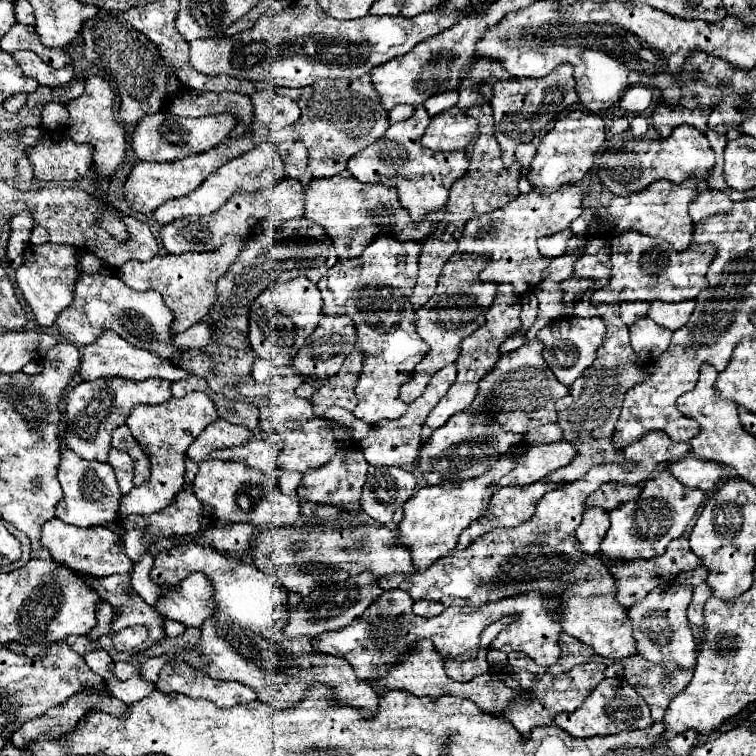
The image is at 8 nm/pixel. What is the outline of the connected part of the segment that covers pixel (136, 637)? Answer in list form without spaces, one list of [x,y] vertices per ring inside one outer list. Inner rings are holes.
[[[135,625],[113,635],[113,645],[117,651],[135,651],[147,639],[147,629]]]

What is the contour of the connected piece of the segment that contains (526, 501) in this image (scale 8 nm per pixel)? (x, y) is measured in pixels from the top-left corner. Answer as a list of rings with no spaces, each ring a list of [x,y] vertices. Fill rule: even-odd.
[[[549,477],[539,479],[527,487],[503,487],[491,499],[491,507],[479,519],[481,527],[485,525],[487,531],[495,527],[519,527],[529,521],[535,513],[537,501],[551,489],[565,485],[565,481],[551,481]]]

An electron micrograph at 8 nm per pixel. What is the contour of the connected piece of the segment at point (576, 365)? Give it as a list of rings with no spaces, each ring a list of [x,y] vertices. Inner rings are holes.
[[[563,317],[563,319],[547,323],[537,333],[537,339],[545,345],[543,347],[545,363],[555,373],[555,377],[567,387],[583,373],[583,369],[587,369],[595,361],[595,353],[597,353],[597,347],[601,345],[603,337],[605,337],[605,323],[599,317],[591,317],[591,319]]]

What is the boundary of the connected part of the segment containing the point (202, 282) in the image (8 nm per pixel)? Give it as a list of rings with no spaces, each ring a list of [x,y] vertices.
[[[227,235],[223,245],[217,251],[205,253],[183,253],[183,255],[155,255],[151,261],[127,261],[119,269],[119,279],[123,279],[129,287],[136,291],[149,289],[159,291],[163,295],[165,305],[175,315],[175,335],[183,333],[191,325],[199,323],[213,303],[217,301],[217,281],[227,273],[237,255],[247,245],[247,239],[241,235]]]

